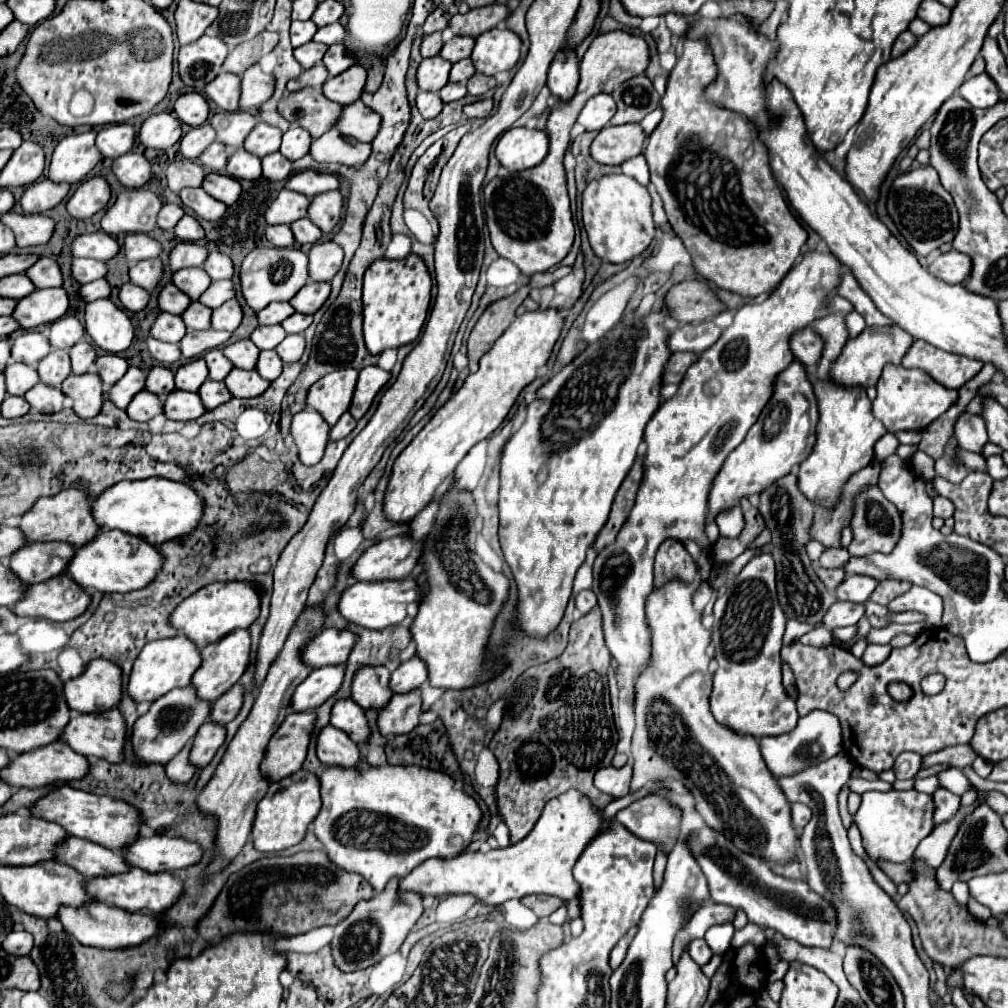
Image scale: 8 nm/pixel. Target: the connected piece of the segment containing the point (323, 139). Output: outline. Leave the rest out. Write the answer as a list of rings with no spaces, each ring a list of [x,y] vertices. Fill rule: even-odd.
[[[328,130],[326,134],[322,134],[312,142],[310,156],[316,162],[362,166],[362,162],[366,162],[366,158],[370,156],[370,144],[346,138],[338,134],[338,130]]]

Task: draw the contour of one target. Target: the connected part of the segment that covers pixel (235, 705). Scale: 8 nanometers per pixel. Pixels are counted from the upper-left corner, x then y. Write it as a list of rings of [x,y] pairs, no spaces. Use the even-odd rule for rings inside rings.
[[[234,684],[226,694],[222,694],[210,708],[210,720],[216,724],[228,724],[240,710],[244,698],[244,688],[240,684]]]

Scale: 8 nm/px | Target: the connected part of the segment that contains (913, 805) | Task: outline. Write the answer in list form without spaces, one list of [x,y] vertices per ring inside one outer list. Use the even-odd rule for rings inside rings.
[[[892,790],[892,792],[864,792],[862,804],[854,814],[854,822],[862,832],[862,844],[868,858],[878,866],[880,860],[906,862],[912,858],[916,846],[932,832],[934,802],[932,796],[918,790]]]

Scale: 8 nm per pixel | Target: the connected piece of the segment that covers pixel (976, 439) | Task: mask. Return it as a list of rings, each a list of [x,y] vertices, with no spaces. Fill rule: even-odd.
[[[970,412],[960,414],[960,418],[954,424],[954,436],[964,450],[978,452],[978,454],[980,454],[982,446],[988,442],[986,428],[980,428],[980,416],[970,414]]]

